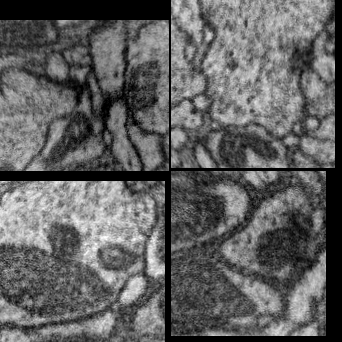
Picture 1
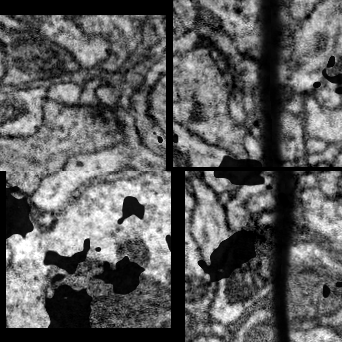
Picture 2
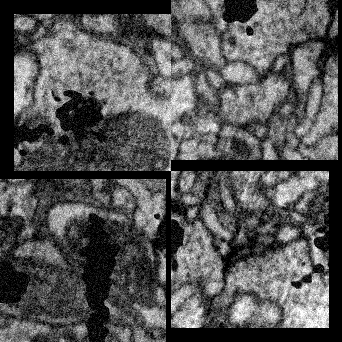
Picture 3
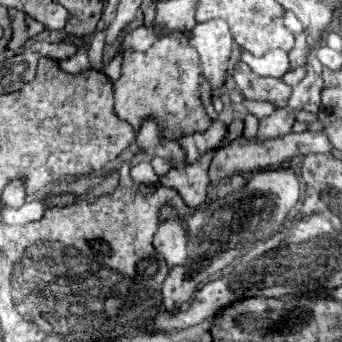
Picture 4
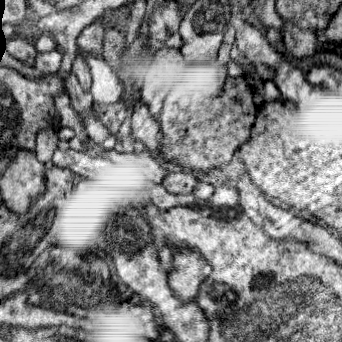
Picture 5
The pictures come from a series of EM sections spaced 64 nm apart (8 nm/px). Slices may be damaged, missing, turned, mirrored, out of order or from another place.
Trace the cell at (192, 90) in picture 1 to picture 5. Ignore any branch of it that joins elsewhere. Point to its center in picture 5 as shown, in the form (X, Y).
(208, 119)

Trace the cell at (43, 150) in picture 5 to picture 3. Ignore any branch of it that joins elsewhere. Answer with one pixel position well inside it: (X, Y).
(171, 154)

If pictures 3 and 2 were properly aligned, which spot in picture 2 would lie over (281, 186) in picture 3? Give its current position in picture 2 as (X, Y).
(80, 46)

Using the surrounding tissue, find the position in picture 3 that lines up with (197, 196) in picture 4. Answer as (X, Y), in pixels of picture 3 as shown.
(142, 221)

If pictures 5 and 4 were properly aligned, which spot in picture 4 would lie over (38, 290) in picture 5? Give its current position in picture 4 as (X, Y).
(328, 269)

